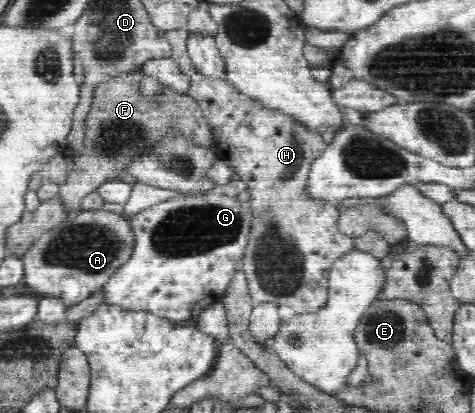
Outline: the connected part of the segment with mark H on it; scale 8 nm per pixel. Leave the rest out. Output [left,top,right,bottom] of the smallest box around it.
[166,28,355,313]

